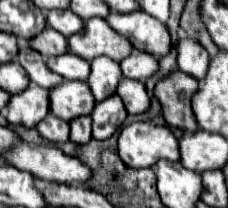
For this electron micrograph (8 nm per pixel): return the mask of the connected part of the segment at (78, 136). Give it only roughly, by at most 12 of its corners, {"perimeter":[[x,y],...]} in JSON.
{"perimeter":[[92,119],[70,121],[70,141],[86,145],[92,139]]}

